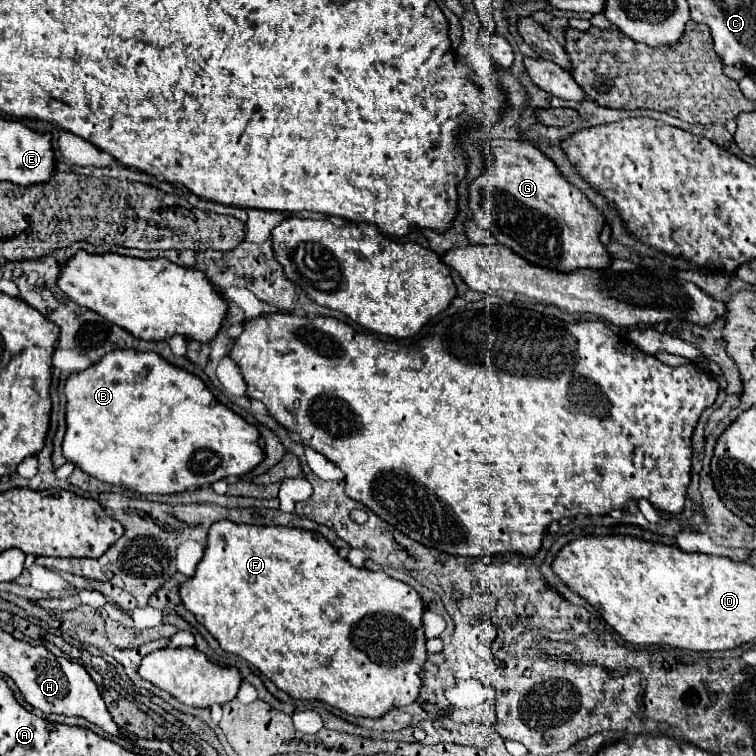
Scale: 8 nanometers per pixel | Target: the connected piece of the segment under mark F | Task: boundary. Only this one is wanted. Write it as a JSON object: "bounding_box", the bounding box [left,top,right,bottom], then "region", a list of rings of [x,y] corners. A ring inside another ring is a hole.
{"bounding_box":[181,521,427,719],"region":[[[233,521],[213,523],[209,531],[209,539],[207,539],[205,557],[197,565],[195,575],[181,585],[181,599],[183,599],[183,605],[195,615],[195,619],[219,641],[223,651],[235,653],[243,657],[245,661],[249,661],[265,677],[269,677],[277,685],[277,689],[285,691],[293,699],[317,699],[317,701],[323,701],[355,717],[379,719],[395,707],[405,707],[405,705],[415,703],[423,687],[421,671],[427,661],[427,649],[425,649],[427,639],[425,639],[423,621],[421,621],[423,611],[425,611],[425,603],[421,595],[407,583],[397,581],[381,571],[375,573],[375,571],[353,567],[347,559],[341,559],[339,553],[331,547],[331,543],[319,533],[305,531],[305,529],[291,529],[291,527],[243,525],[243,523],[233,523]]]}

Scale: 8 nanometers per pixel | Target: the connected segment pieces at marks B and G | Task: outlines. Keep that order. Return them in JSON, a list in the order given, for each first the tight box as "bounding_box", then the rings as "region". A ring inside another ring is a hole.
[{"bounding_box":[63,351,265,495],"region":[[[111,351],[97,365],[73,373],[67,379],[65,395],[67,433],[63,439],[63,455],[91,477],[105,483],[137,493],[173,495],[211,485],[223,477],[247,475],[265,459],[259,447],[261,433],[255,425],[219,403],[197,375],[173,367],[157,353]]]},{"bounding_box":[469,139,611,273],"region":[[[495,139],[491,143],[495,163],[489,175],[471,183],[469,209],[479,227],[483,227],[485,209],[491,215],[491,233],[513,253],[533,265],[571,273],[577,269],[607,269],[611,253],[601,243],[603,213],[571,183],[567,183],[553,161],[531,143]]]}]

